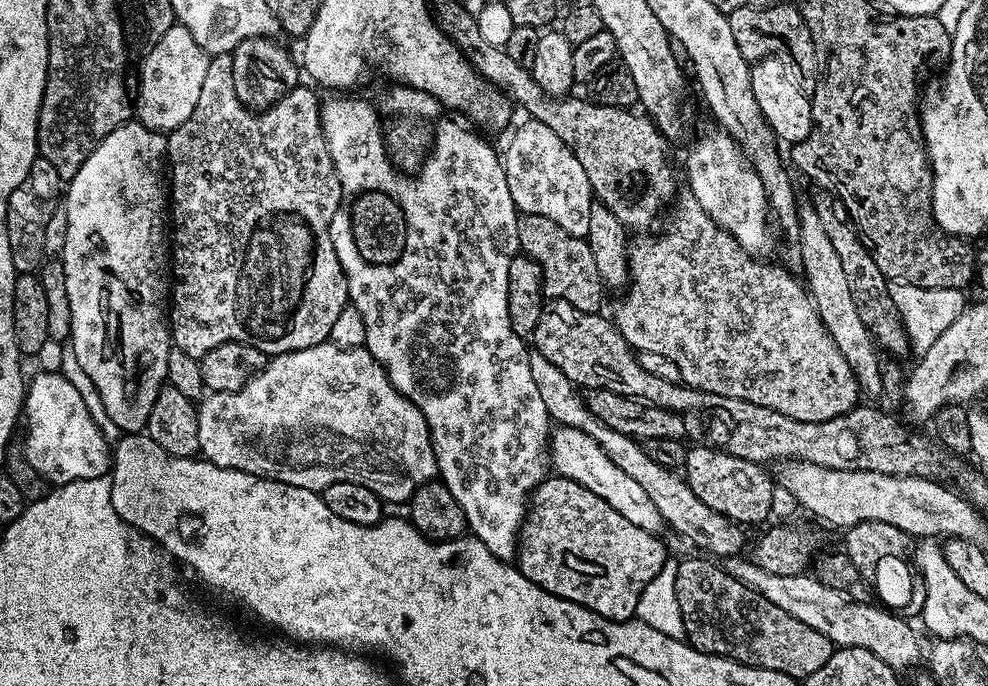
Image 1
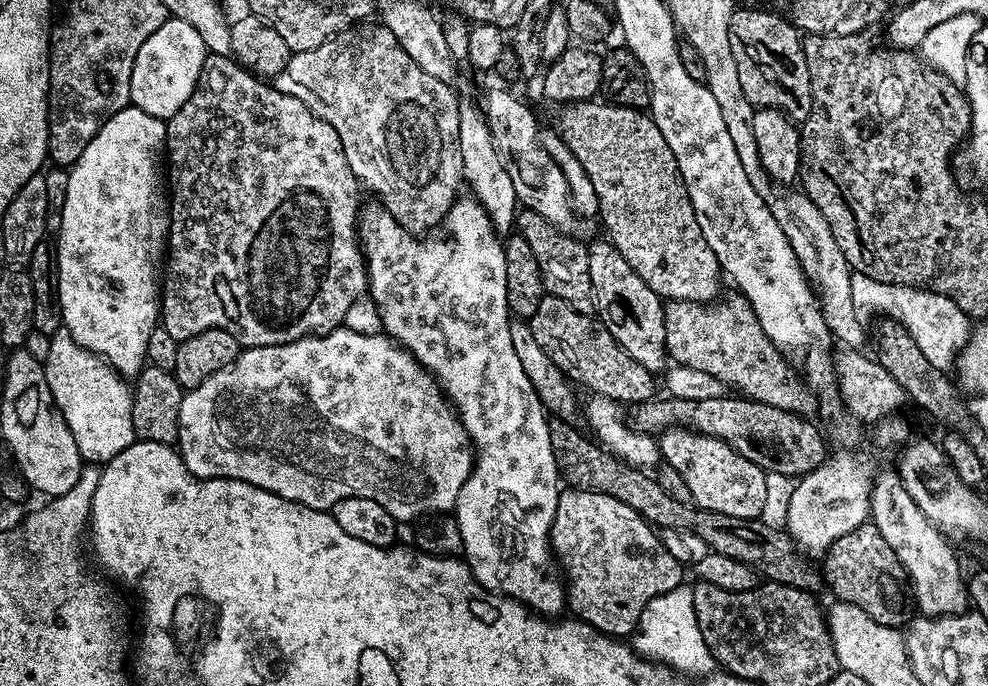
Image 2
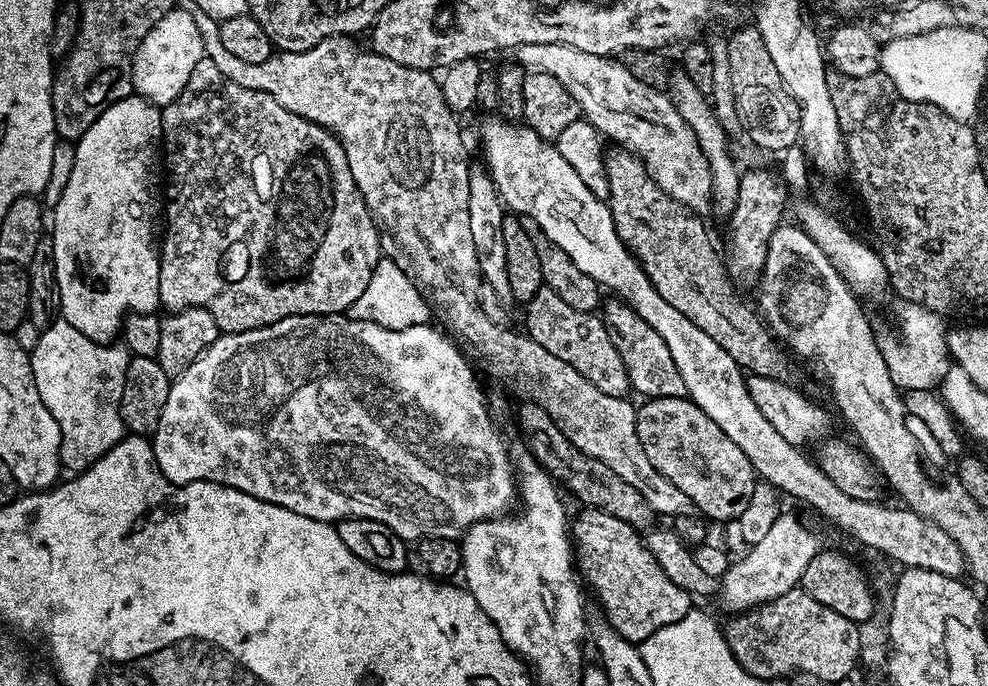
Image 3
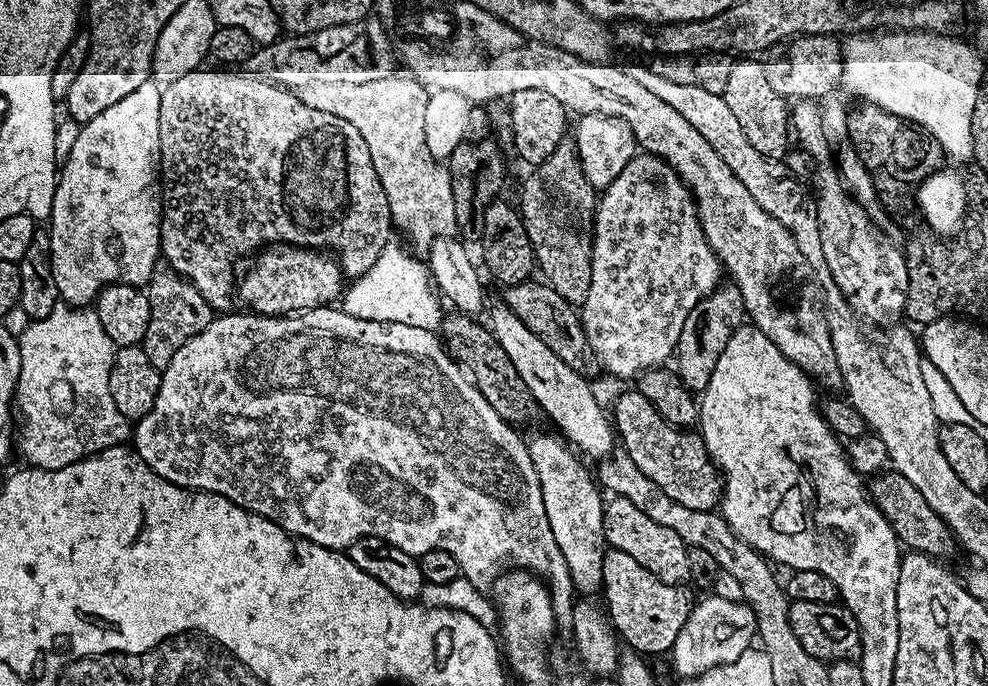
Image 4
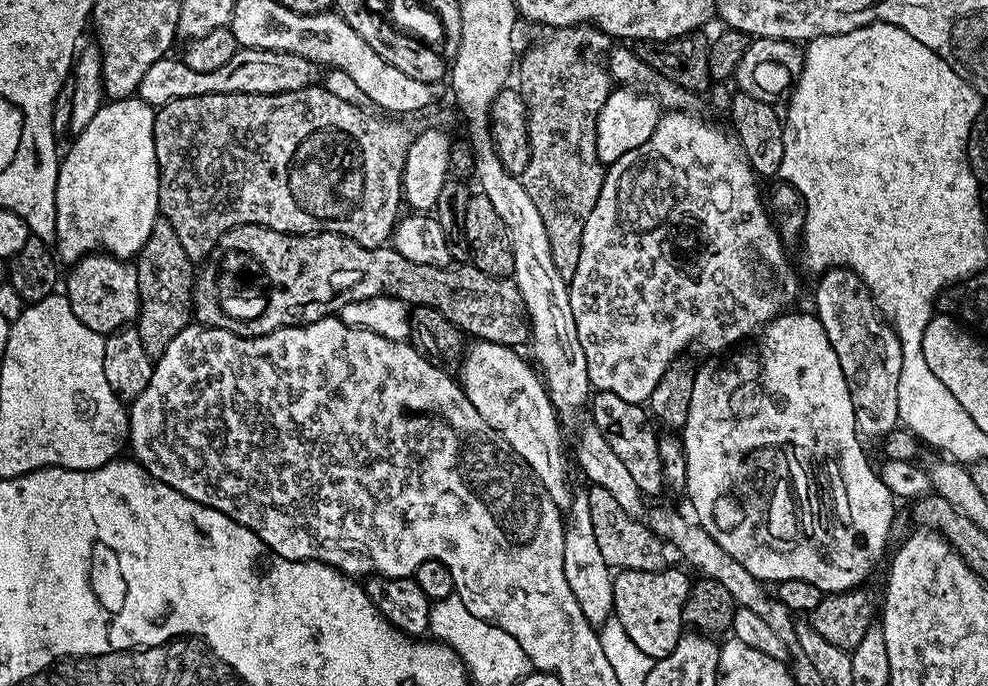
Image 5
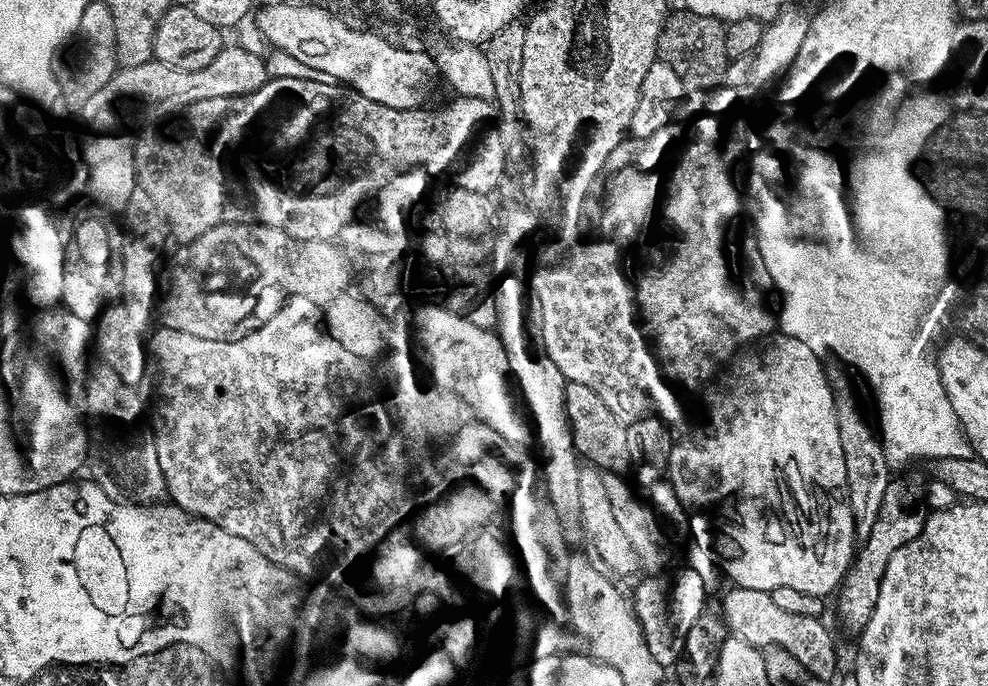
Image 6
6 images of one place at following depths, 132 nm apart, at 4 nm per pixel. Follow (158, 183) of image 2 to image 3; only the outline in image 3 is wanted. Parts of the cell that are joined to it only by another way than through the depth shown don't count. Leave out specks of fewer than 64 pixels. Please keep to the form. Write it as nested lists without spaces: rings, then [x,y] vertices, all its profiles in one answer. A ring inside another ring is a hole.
[[[130,95],[120,99],[107,108],[100,117],[86,130],[81,140],[75,141],[76,157],[74,171],[70,174],[70,182],[66,182],[66,190],[62,190],[62,198],[54,205],[50,216],[50,239],[52,242],[52,261],[56,267],[56,290],[58,293],[58,312],[61,319],[74,326],[79,333],[86,335],[92,341],[109,343],[119,333],[124,317],[130,312],[155,313],[160,308],[158,294],[158,274],[160,273],[160,254],[158,251],[158,228],[156,232],[156,199],[162,196],[162,141],[161,109],[147,99],[138,95]]]

